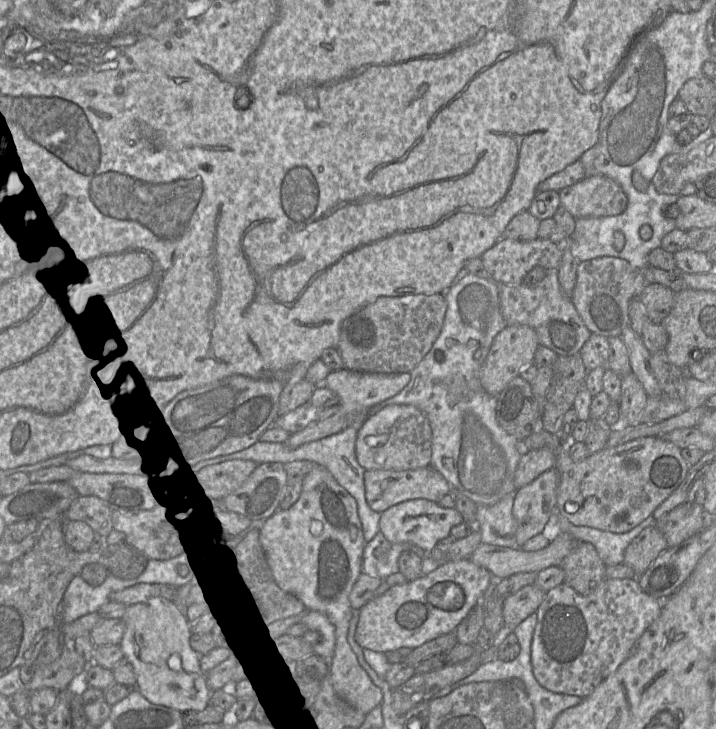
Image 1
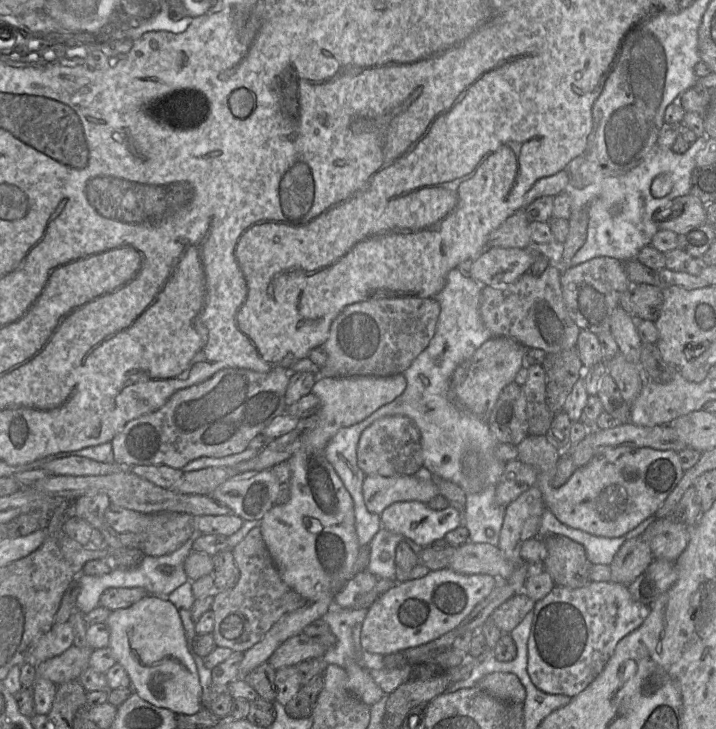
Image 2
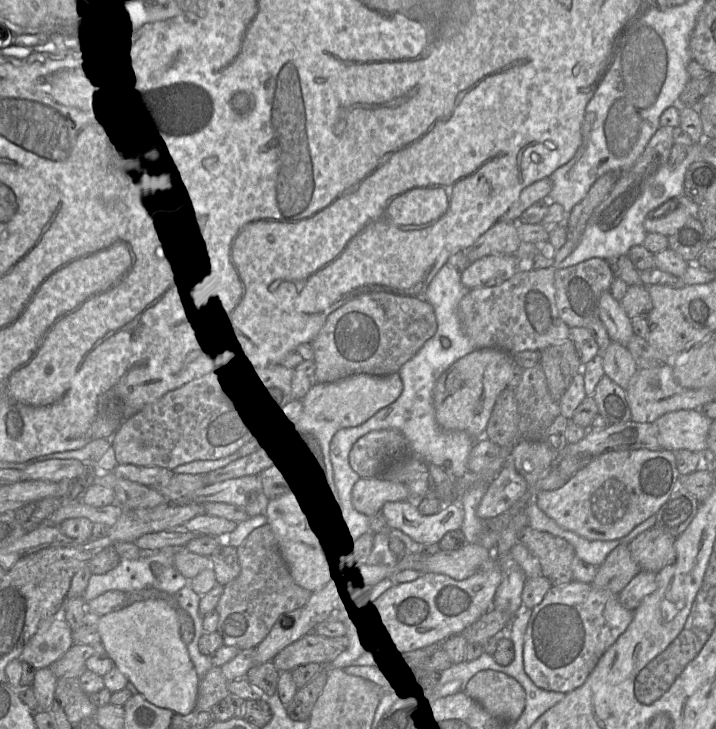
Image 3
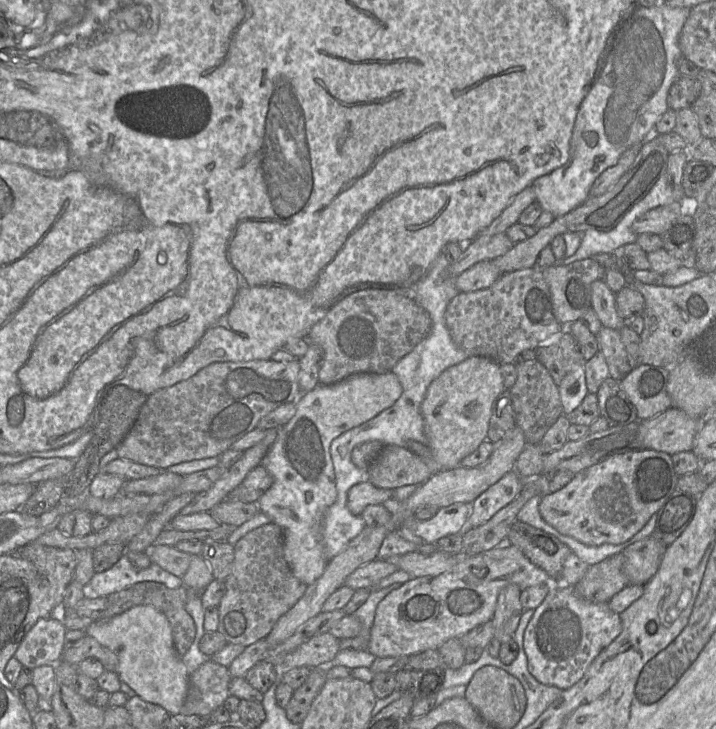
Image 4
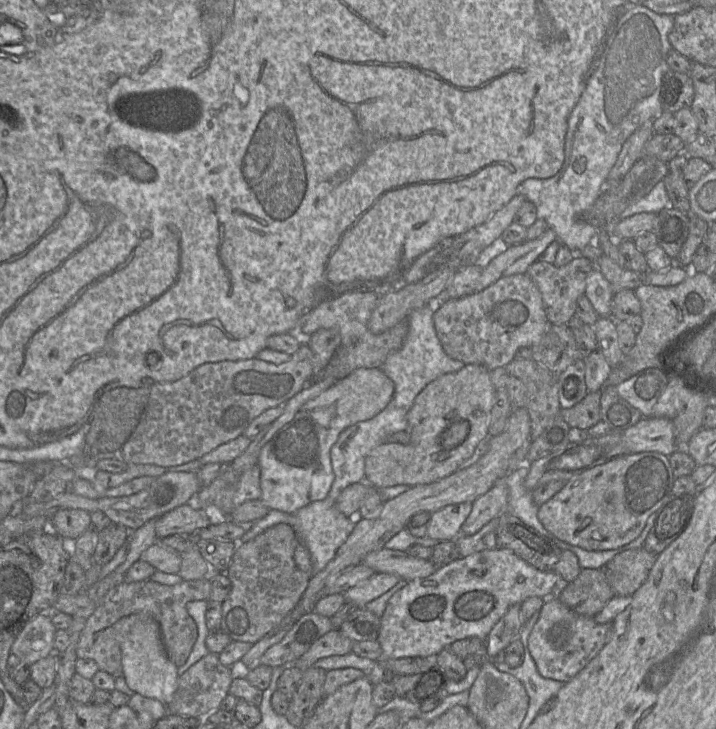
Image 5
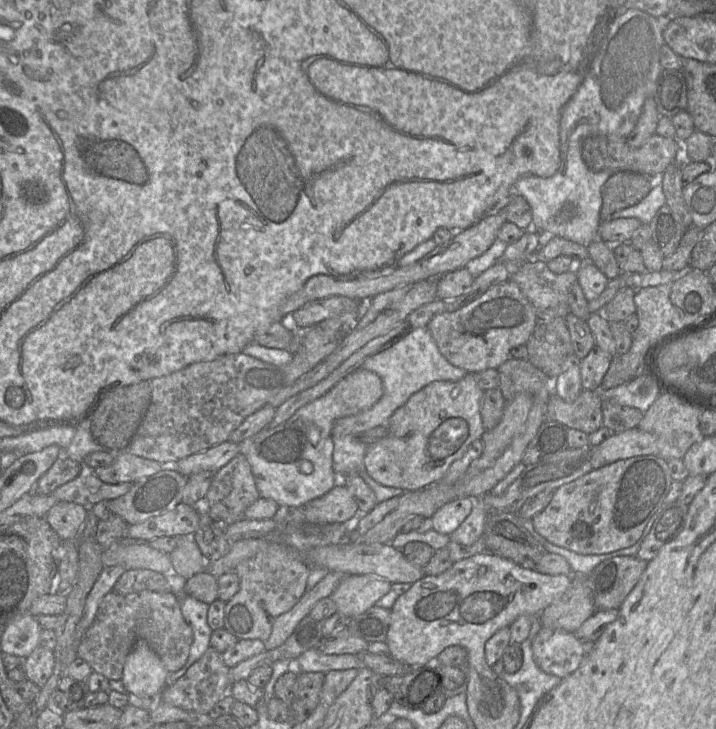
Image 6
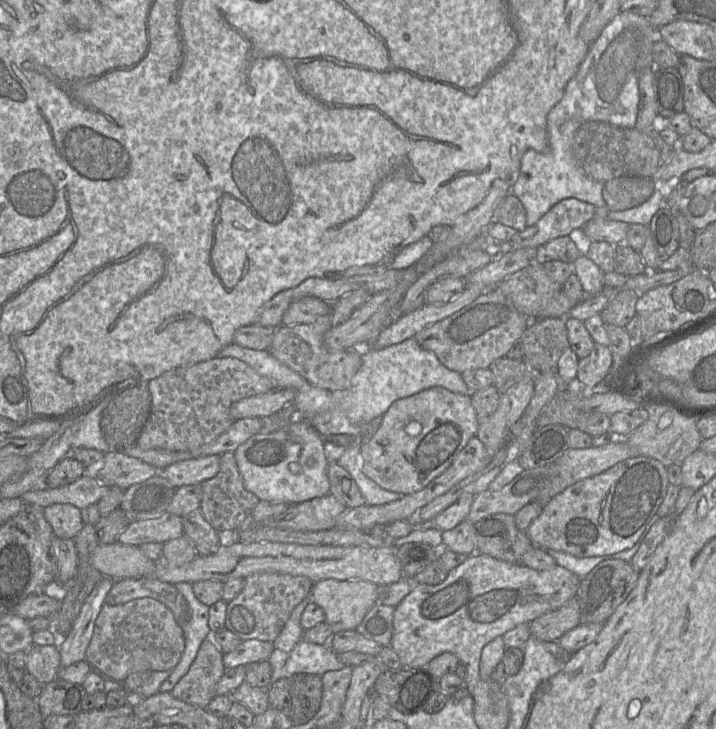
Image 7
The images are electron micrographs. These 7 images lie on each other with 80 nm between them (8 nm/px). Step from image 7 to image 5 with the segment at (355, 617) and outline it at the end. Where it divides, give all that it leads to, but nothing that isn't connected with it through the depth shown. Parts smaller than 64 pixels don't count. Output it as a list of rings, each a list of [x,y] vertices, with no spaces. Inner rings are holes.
[[[375,573],[369,579],[348,589],[343,594],[346,603],[352,603],[358,608],[364,608],[367,603],[389,591],[400,580],[401,578],[394,574]]]

